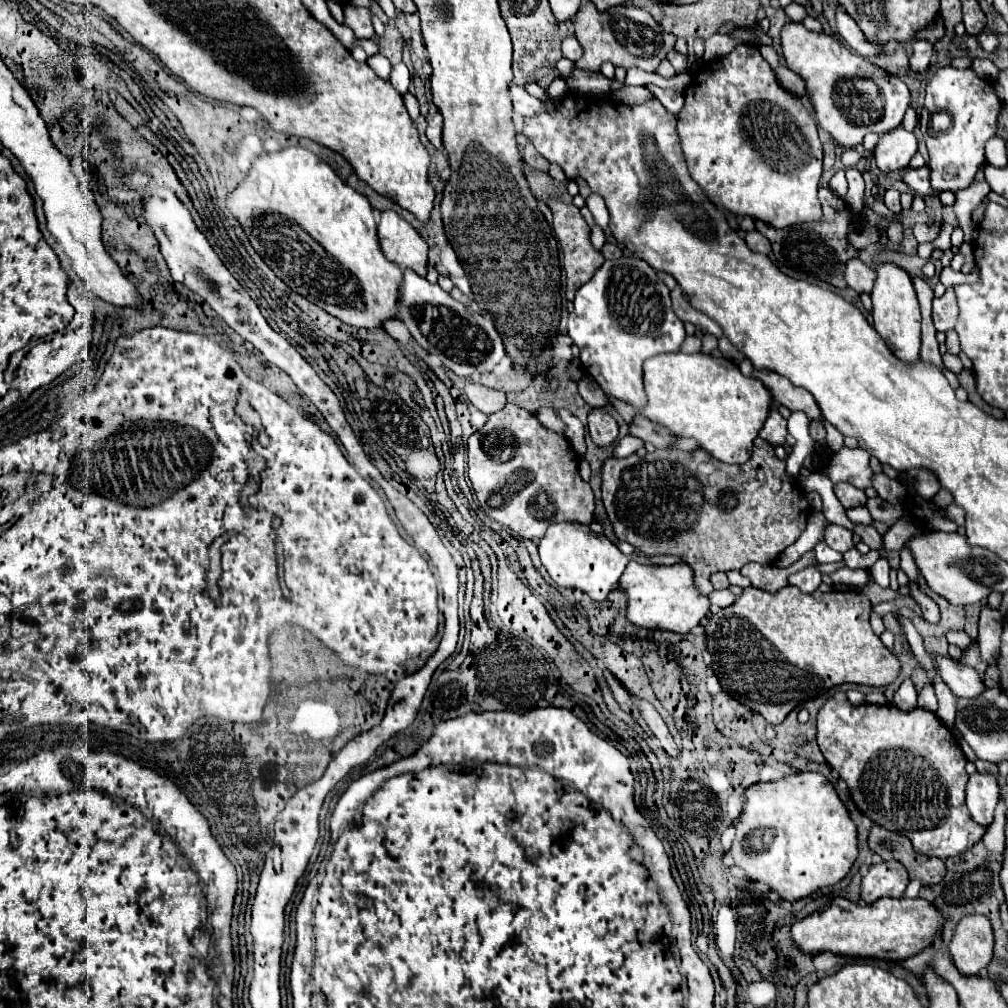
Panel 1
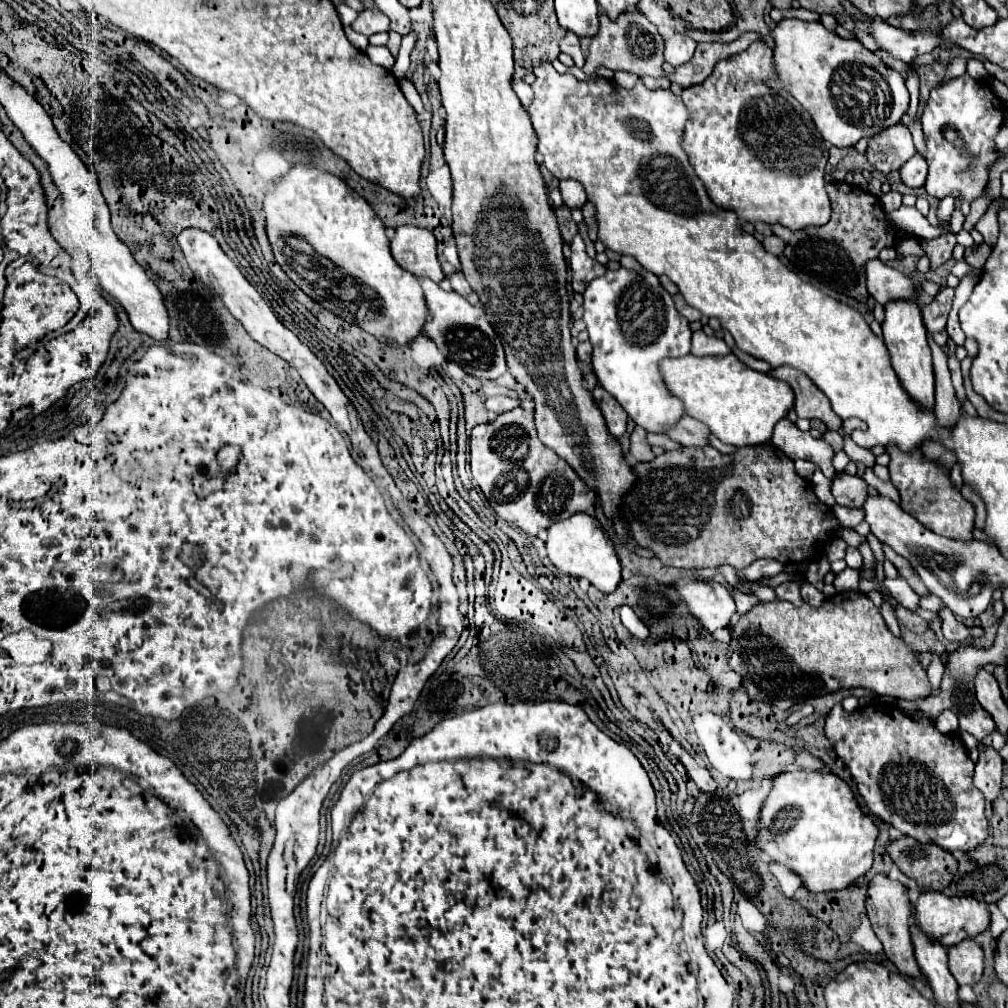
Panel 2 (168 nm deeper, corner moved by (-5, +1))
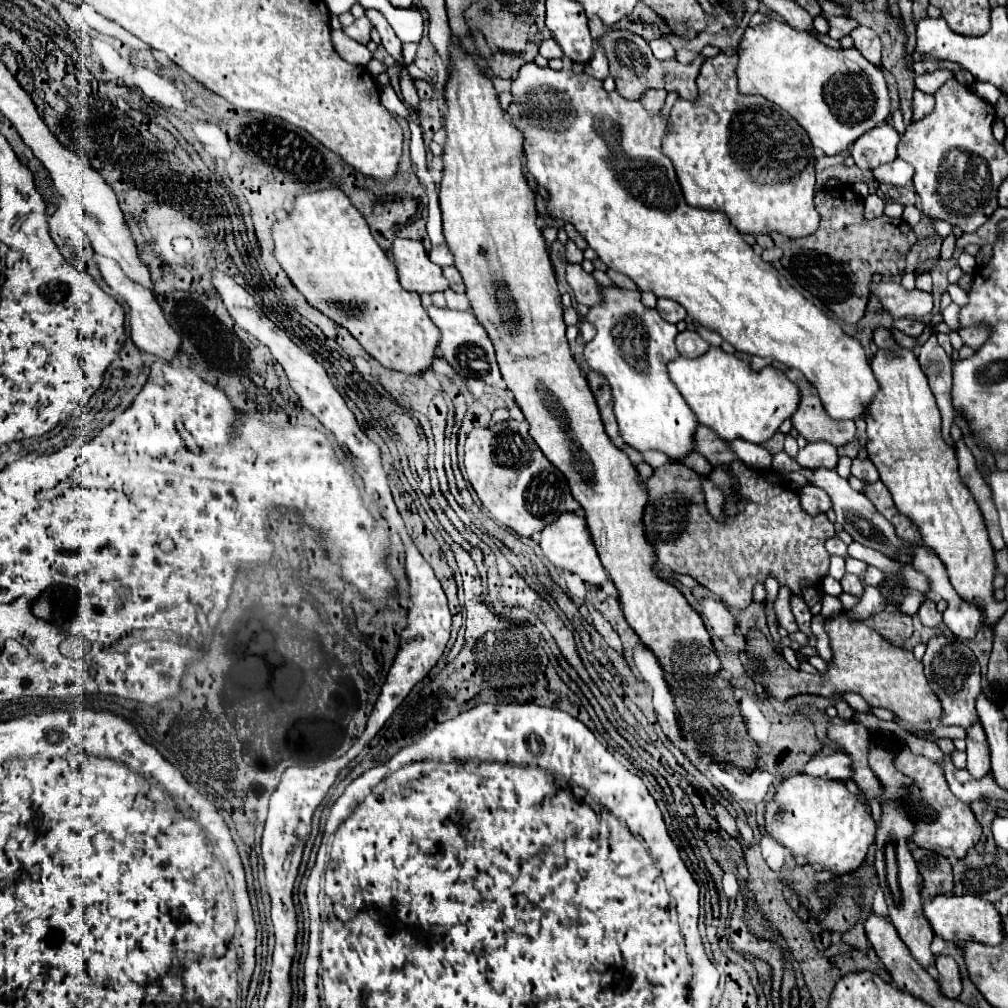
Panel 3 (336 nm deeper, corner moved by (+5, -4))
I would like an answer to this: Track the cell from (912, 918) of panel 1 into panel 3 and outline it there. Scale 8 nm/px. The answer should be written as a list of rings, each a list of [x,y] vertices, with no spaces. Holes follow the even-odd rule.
[[[936,895],[934,899],[924,903],[924,917],[932,925],[934,933],[944,941],[964,945],[968,941],[980,941],[984,945],[996,945],[1002,941],[1002,917],[998,915],[996,907],[980,897],[962,895],[962,897],[946,897]]]

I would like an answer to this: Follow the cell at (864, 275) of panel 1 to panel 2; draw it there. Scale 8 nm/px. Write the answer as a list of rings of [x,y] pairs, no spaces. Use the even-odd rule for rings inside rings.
[[[878,258],[866,264],[866,276],[870,296],[882,306],[892,300],[916,300],[918,286],[906,274],[880,262]]]

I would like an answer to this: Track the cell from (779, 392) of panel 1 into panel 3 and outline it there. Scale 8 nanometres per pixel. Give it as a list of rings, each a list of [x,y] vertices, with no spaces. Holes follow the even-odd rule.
[[[788,369],[786,377],[800,389],[800,403],[792,415],[792,425],[800,435],[806,437],[806,441],[826,441],[838,447],[854,439],[854,421],[836,421],[828,417],[820,403],[820,397],[816,395],[816,389],[804,379],[800,371]]]

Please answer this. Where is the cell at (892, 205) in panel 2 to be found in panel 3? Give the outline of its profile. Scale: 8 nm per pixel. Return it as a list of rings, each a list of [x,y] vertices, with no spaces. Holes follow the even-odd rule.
[[[868,195],[864,199],[864,215],[868,215],[868,219],[874,219],[874,217],[880,217],[884,215],[884,207],[886,207],[886,201],[878,195]]]

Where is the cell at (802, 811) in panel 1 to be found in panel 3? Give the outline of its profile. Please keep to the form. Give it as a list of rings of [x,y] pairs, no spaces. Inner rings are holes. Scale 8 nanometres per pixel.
[[[792,775],[780,783],[774,799],[768,801],[766,831],[794,857],[806,857],[808,865],[820,865],[830,873],[852,873],[856,871],[874,843],[876,823],[866,811],[866,805],[846,789],[842,781]]]

